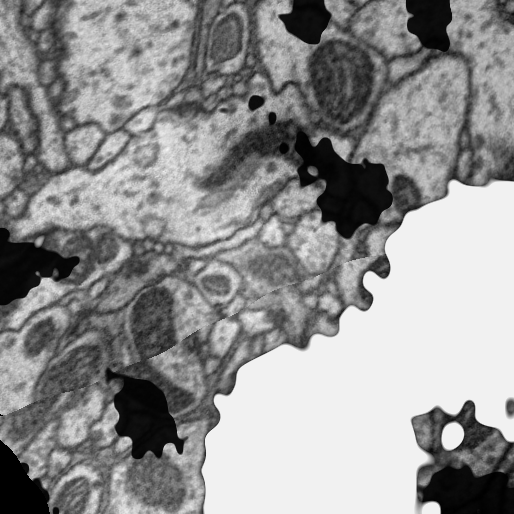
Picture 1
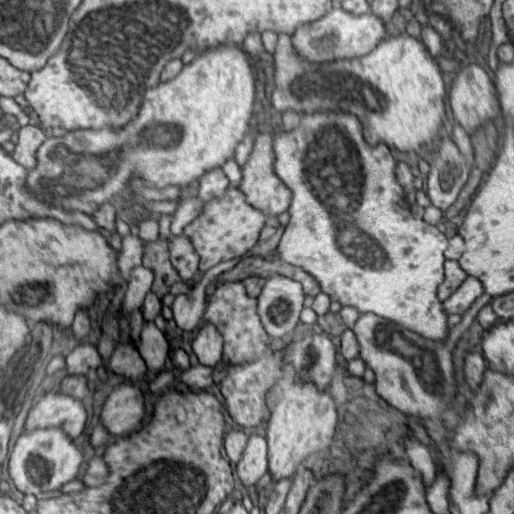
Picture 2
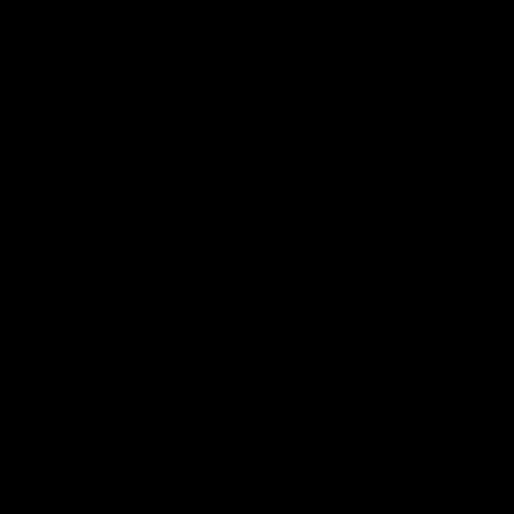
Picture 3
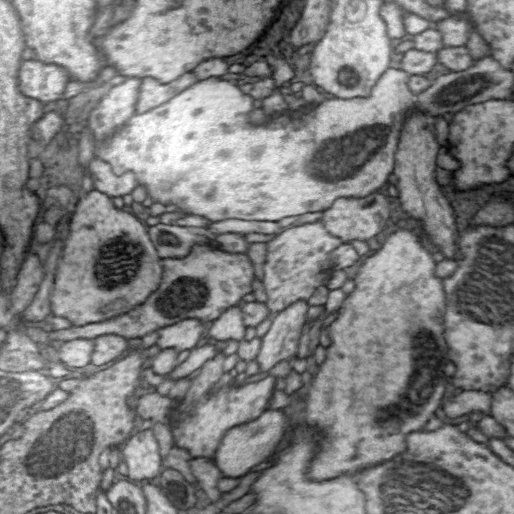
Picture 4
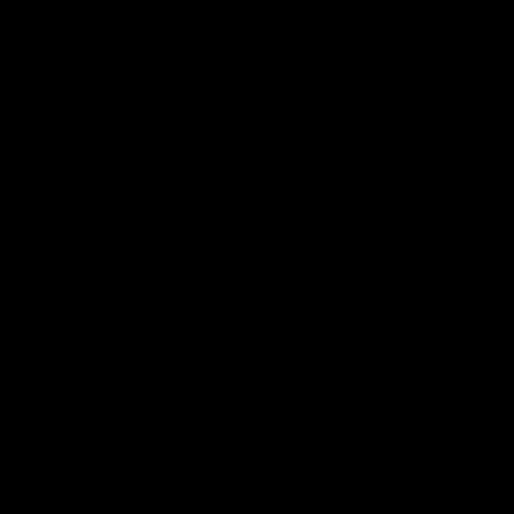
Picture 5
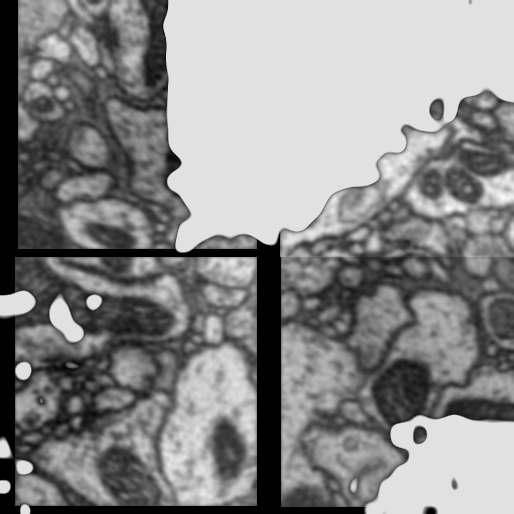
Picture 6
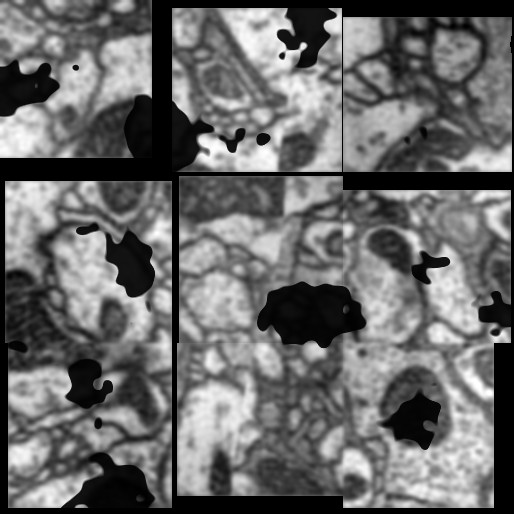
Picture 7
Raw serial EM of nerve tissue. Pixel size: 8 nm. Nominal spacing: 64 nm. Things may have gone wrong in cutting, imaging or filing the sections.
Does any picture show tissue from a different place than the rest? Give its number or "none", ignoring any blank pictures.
none

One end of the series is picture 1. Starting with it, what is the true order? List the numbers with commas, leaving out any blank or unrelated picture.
1, 6, 7, 2, 4

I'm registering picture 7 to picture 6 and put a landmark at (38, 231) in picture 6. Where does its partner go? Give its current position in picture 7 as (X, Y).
(306, 482)

